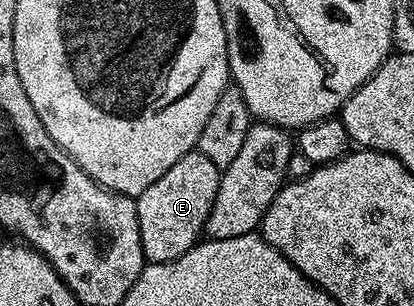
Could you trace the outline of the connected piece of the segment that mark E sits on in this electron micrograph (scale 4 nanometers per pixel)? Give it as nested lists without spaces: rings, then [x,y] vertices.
[[[194,149],[174,161],[150,189],[135,196],[138,233],[142,233],[142,253],[148,263],[174,261],[201,242],[214,197],[218,197],[220,172],[221,168],[216,167],[210,157]]]

